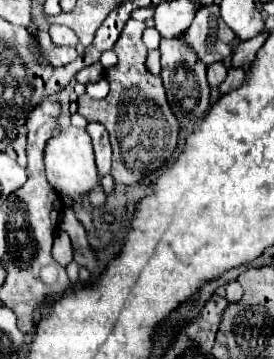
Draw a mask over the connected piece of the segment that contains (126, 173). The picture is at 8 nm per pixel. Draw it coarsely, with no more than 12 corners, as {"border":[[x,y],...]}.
{"border":[[129,20],[105,70],[107,98],[77,100],[103,124],[117,186],[139,184],[177,148],[161,78],[145,68],[145,22]]}

